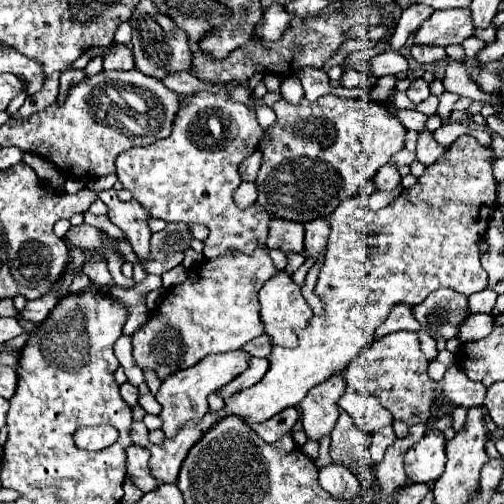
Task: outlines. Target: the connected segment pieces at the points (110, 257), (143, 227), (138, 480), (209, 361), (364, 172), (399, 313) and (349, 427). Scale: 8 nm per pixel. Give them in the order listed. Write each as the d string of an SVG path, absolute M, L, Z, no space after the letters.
M106 245L104 246L104 252L107 255L107 268L113 277L115 285L121 285L125 288L132 287L135 284L133 279L126 278L121 271L123 259Z
M109 189L109 219L113 225L117 225L121 231L125 231L129 243L133 245L133 251L139 261L147 257L149 253L149 239L151 239L151 229L149 229L149 219L151 213L135 199L123 203L117 199L117 191Z
M129 445L125 455L127 455L127 461L125 461L127 477L141 493L151 493L151 491L155 491L157 487L163 485L159 479L155 479L151 475L151 469L149 469L149 449L147 447Z
M231 351L231 353L219 353L219 355L207 355L203 361L193 365L191 369L181 369L177 373L171 373L159 387L155 399L161 403L161 413L159 417L163 419L163 433L167 437L175 437L177 427L189 419L199 419L209 411L207 405L207 395L229 381L233 381L243 369L247 369L247 353L243 351Z
M323 95L323 97L319 97L317 101L307 101L307 99L303 97L297 105L293 105L293 103L285 101L285 99L279 99L279 101L273 105L273 111L275 111L275 115L277 115L277 121L269 127L267 135L259 139L259 151L261 151L263 157L261 157L261 169L259 169L259 175L257 175L257 181L255 181L257 193L259 193L257 205L261 205L261 207L269 213L269 217L279 217L279 219L287 219L287 221L297 221L297 223L307 223L307 221L313 221L313 219L329 217L329 215L339 207L339 203L341 203L343 199L357 195L359 187L361 187L367 179L373 179L375 173L377 173L385 163L389 163L391 157L393 157L397 151L401 151L403 145L405 145L405 133L407 133L407 131L405 131L405 127L401 125L401 121L399 121L395 115L389 115L381 103L375 103L375 101L371 101L371 99L341 99L341 97L337 97L337 95Z
M399 303L399 305L395 305L395 307L391 309L389 317L385 319L385 323L377 327L375 337L381 339L381 337L385 337L385 335L389 335L389 333L393 333L393 331L403 331L403 329L405 329L405 331L419 331L419 329L421 329L421 325L419 325L417 319L413 317L411 307L409 307L407 303Z
M341 413L331 437L331 459L343 465L349 465L355 461L367 463L369 447L371 447L371 437L367 437L365 433L359 433L351 417L347 417L347 413Z

